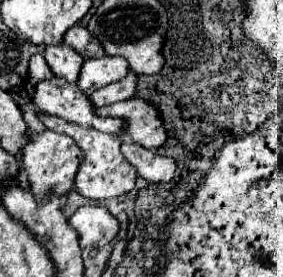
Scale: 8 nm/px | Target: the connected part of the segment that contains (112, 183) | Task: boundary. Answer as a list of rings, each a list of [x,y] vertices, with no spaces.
[[[41,113],[43,123],[47,125],[47,129],[57,131],[57,133],[67,133],[71,135],[77,145],[85,151],[85,161],[79,167],[79,173],[75,177],[75,191],[87,199],[109,199],[109,197],[117,197],[123,193],[129,193],[135,187],[135,179],[137,179],[137,169],[125,161],[125,157],[121,155],[121,137],[117,135],[109,135],[109,133],[101,133],[101,131],[91,131],[85,129],[77,123],[69,123],[65,119],[53,117],[53,115],[45,115]]]

